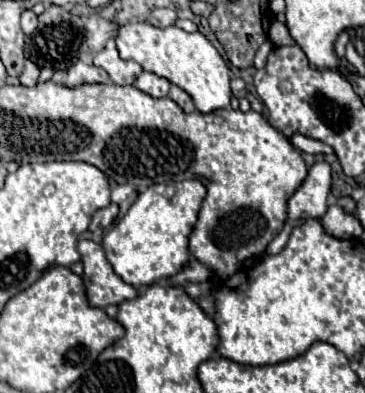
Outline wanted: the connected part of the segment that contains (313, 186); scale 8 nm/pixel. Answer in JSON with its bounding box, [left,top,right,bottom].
[288,161,330,219]

